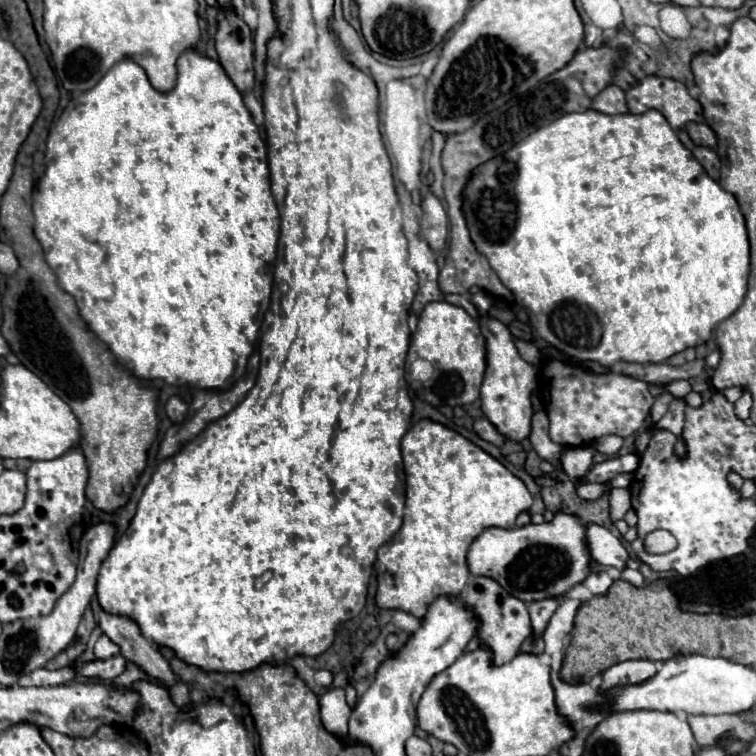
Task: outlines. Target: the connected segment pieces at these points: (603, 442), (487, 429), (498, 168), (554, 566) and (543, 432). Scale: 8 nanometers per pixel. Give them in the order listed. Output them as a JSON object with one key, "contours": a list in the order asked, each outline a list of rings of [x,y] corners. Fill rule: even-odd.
{"contours":[[[[610,434],[610,436],[602,436],[600,440],[596,440],[596,442],[594,442],[594,448],[596,448],[598,452],[606,454],[606,456],[612,456],[612,454],[616,454],[616,452],[622,448],[622,444],[624,444],[624,438]]],[[[480,418],[480,420],[474,422],[474,432],[476,432],[482,440],[492,442],[492,444],[496,444],[496,446],[502,446],[502,444],[506,442],[506,438],[504,438],[502,434],[498,434],[498,430],[496,430],[486,418]]],[[[586,110],[580,114],[560,116],[552,124],[532,132],[506,154],[496,156],[474,170],[474,176],[464,190],[464,214],[478,252],[488,258],[500,282],[516,294],[516,302],[528,312],[532,328],[554,348],[580,362],[594,360],[602,366],[614,366],[622,360],[634,364],[662,364],[686,348],[708,342],[714,328],[732,316],[746,296],[750,248],[740,204],[736,204],[736,196],[722,190],[718,182],[704,172],[702,164],[678,140],[676,132],[658,110],[618,116]]],[[[556,512],[550,522],[526,524],[522,528],[488,528],[468,550],[468,568],[472,576],[488,576],[506,592],[522,602],[540,602],[546,598],[564,598],[572,588],[582,584],[588,574],[592,556],[588,552],[586,524],[568,512]]],[[[536,412],[532,418],[530,442],[532,442],[534,450],[540,454],[540,458],[544,458],[544,460],[552,462],[556,468],[560,468],[558,458],[564,452],[564,446],[558,446],[548,438],[548,416],[544,412]]]]}

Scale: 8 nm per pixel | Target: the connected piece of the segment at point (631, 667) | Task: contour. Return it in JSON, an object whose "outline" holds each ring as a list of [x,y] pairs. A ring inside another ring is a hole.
{"outline":[[[650,660],[618,662],[602,674],[600,690],[608,692],[608,688],[620,688],[620,684],[642,684],[654,674],[656,674],[656,666]]]}

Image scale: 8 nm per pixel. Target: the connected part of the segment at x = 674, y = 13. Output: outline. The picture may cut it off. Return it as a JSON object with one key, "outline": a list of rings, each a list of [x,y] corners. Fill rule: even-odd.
{"outline":[[[664,4],[662,10],[658,12],[658,18],[660,18],[660,28],[666,36],[674,38],[674,40],[684,40],[688,38],[690,30],[692,30],[692,24],[688,22],[682,6],[678,4]]]}

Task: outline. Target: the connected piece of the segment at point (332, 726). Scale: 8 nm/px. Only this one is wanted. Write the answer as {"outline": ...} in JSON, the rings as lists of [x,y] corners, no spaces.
{"outline":[[[334,688],[324,696],[320,696],[320,714],[322,724],[328,732],[332,732],[338,738],[348,736],[348,716],[352,714],[352,708],[344,698],[342,688]]]}

